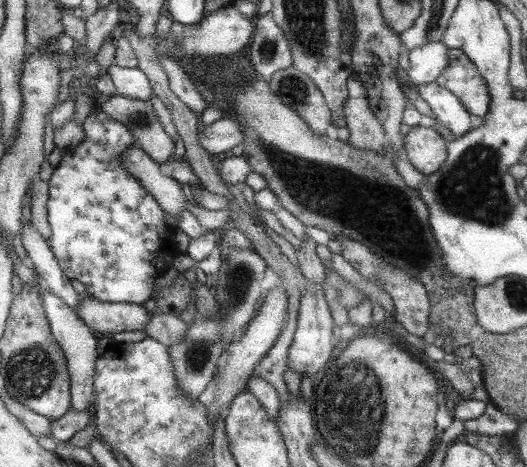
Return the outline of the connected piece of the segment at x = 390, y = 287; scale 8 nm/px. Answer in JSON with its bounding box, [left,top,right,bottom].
[331,234,430,337]

